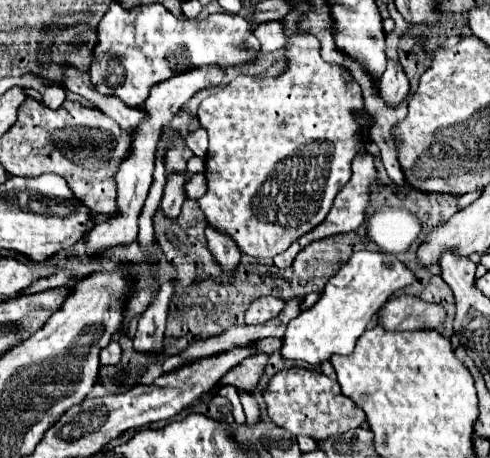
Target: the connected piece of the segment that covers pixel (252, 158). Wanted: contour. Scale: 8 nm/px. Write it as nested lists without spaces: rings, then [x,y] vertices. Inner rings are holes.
[[[310,33],[288,35],[284,55],[288,57],[288,71],[282,73],[280,77],[260,79],[260,77],[238,75],[232,83],[228,83],[226,87],[222,87],[216,95],[210,95],[208,99],[204,99],[200,103],[200,109],[198,109],[198,121],[206,129],[208,139],[210,139],[210,149],[208,149],[208,155],[206,155],[206,171],[204,171],[204,175],[208,179],[208,191],[206,191],[204,197],[198,199],[198,207],[204,211],[208,225],[212,225],[222,235],[228,235],[238,245],[238,249],[242,253],[246,253],[250,257],[256,257],[256,259],[276,257],[278,253],[286,251],[298,237],[302,237],[304,233],[308,233],[310,229],[314,229],[316,225],[320,225],[326,219],[326,215],[328,215],[328,211],[332,207],[332,201],[334,201],[336,193],[350,179],[350,163],[352,163],[352,157],[362,147],[362,141],[358,137],[360,125],[358,125],[356,117],[352,115],[352,111],[364,107],[360,85],[354,79],[350,79],[350,75],[340,65],[326,63],[320,57],[320,41],[316,37],[312,37]]]

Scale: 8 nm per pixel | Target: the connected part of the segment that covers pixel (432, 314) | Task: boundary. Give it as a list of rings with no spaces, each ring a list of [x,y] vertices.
[[[402,295],[390,299],[378,313],[378,325],[388,331],[416,331],[438,329],[446,319],[446,311],[440,305],[426,303],[420,297]]]

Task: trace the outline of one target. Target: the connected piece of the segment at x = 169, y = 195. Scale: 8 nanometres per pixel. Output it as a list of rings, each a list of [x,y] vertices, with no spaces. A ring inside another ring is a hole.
[[[182,173],[168,177],[164,197],[162,197],[162,203],[160,203],[160,209],[168,219],[176,219],[180,215],[180,207],[186,199],[182,187],[184,187],[184,175]]]

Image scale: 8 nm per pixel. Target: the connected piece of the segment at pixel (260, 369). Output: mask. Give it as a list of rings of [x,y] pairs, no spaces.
[[[258,353],[258,355],[252,355],[252,357],[244,359],[240,365],[236,365],[236,369],[230,369],[230,371],[218,381],[218,385],[214,387],[212,395],[216,395],[218,389],[224,387],[224,385],[232,385],[232,387],[236,387],[238,391],[252,393],[252,391],[258,387],[258,381],[260,381],[260,377],[262,377],[262,373],[264,373],[264,367],[266,367],[268,359],[270,359],[270,357],[264,355],[264,353]]]

